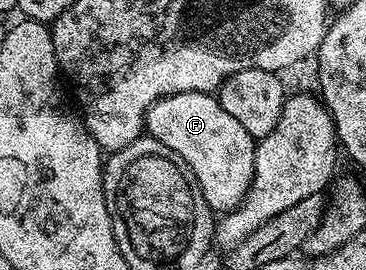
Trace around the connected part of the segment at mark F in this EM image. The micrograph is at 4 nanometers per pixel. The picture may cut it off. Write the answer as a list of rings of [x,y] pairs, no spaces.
[[[207,91],[174,93],[159,99],[148,110],[146,131],[151,138],[162,141],[190,165],[206,201],[213,212],[233,211],[244,202],[254,177],[257,140],[222,109],[219,98]]]

